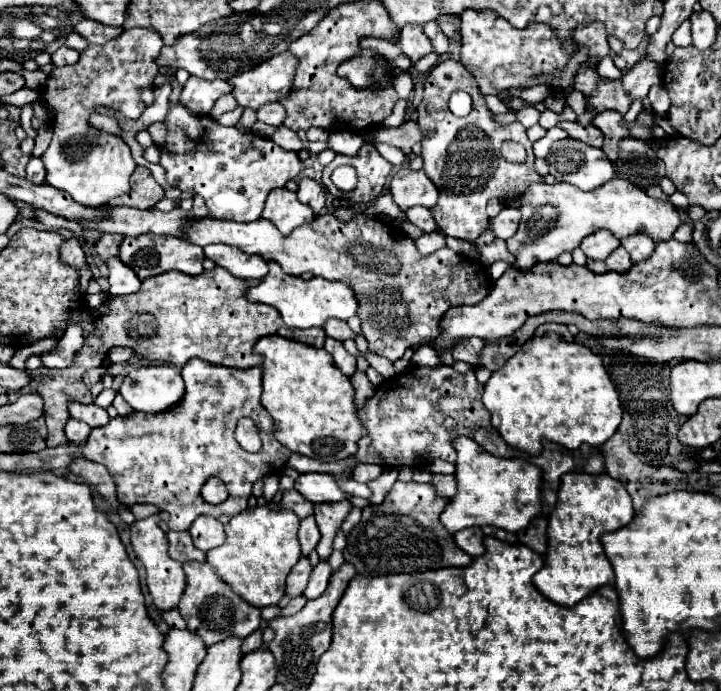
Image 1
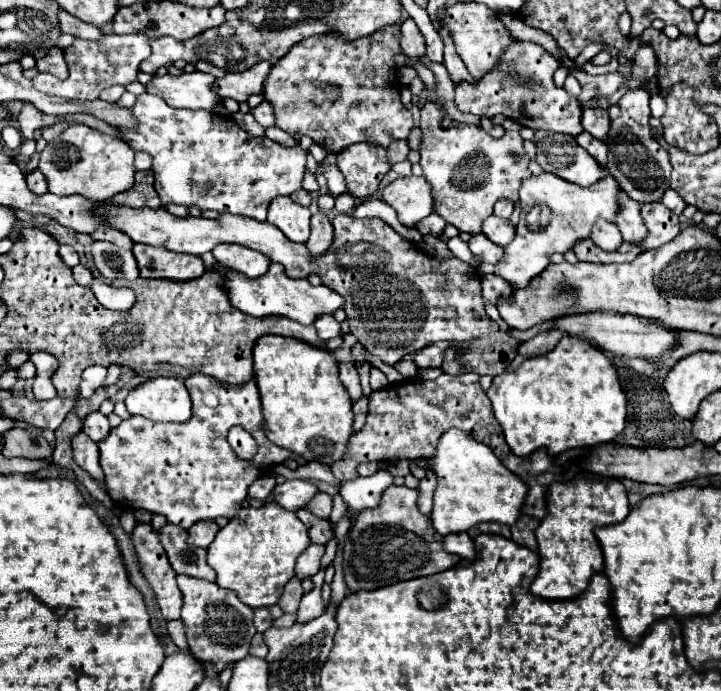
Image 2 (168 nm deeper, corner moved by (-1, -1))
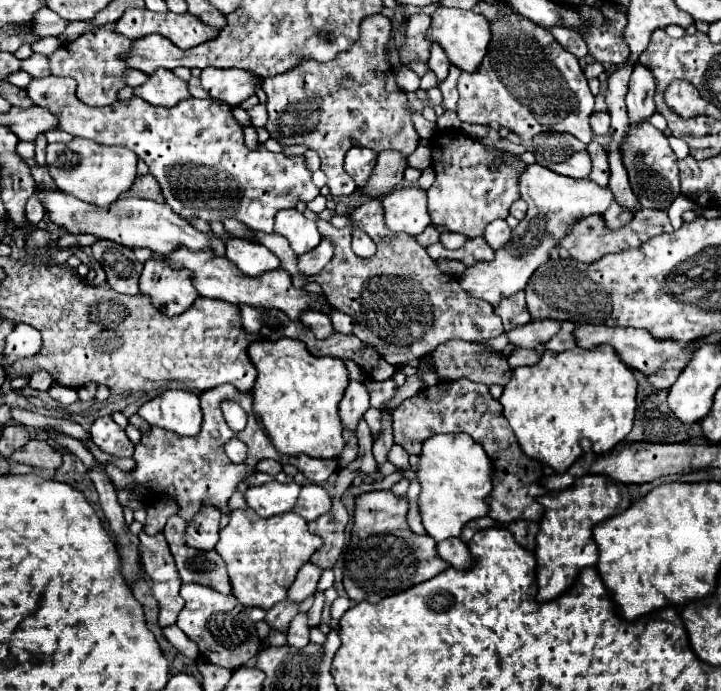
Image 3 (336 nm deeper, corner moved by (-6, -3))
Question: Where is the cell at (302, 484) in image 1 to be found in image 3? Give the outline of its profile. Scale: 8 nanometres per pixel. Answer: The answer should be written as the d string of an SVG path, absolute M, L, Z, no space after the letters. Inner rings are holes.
M273 481L259 487L249 487L245 493L245 499L247 499L247 505L255 509L261 517L273 517L273 515L293 511L299 493L301 493L299 483L283 485L279 481Z

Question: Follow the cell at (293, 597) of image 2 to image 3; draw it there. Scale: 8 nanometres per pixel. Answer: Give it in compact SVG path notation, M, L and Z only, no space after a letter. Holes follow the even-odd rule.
M285 599L285 601L281 601L279 605L275 605L271 611L267 611L265 621L267 621L273 629L287 631L289 623L293 621L293 617L295 617L297 613L299 613L299 605L297 605L297 603L291 603L291 599Z

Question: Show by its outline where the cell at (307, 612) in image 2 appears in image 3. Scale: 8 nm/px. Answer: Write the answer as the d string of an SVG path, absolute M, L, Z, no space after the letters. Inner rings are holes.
M299 613L287 631L287 643L291 647L305 647L309 643L309 625L307 625L309 613Z

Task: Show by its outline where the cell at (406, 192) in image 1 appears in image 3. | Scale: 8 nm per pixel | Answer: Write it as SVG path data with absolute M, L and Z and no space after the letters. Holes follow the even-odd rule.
M419 187L395 189L383 199L385 223L395 233L419 235L429 223L427 195Z

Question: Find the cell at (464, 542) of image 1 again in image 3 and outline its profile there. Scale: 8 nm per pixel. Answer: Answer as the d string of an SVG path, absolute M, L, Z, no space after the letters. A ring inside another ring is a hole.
M445 539L443 543L437 543L437 555L451 567L467 569L473 563L473 557L463 539Z

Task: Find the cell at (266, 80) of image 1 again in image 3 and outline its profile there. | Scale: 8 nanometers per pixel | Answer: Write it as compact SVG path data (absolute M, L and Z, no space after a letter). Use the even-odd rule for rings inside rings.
M207 67L201 71L201 85L213 99L237 107L255 95L255 89L261 85L261 77L243 69Z

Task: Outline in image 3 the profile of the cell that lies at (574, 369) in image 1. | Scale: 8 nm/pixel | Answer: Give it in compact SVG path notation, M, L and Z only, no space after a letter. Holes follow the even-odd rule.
M597 345L593 349L575 347L563 353L545 351L539 363L531 367L517 367L511 375L511 381L503 387L499 403L503 405L503 415L509 421L521 451L527 457L549 465L557 473L565 473L581 455L607 453L627 437L633 427L637 407L635 389L637 381L633 371L619 359L611 345Z

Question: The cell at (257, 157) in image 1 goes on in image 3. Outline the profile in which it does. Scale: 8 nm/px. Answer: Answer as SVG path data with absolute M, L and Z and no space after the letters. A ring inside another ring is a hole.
M43 77L33 79L27 85L27 95L35 101L35 105L49 109L59 119L59 129L79 135L103 145L123 145L137 153L149 165L149 173L159 181L163 197L167 205L183 219L199 217L203 221L223 221L233 217L245 223L253 231L271 233L273 217L279 209L295 207L297 201L313 201L319 195L319 189L311 181L311 171L303 155L287 157L283 153L271 153L265 145L259 145L251 151L243 141L243 129L231 115L231 107L227 103L219 103L217 99L187 99L171 109L151 105L139 97L131 97L127 101L115 101L107 107L89 107L81 103L75 95L77 83L73 77Z

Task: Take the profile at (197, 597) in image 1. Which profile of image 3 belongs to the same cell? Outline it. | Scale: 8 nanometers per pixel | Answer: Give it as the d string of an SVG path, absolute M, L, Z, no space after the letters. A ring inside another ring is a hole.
M185 583L181 585L181 597L185 599L185 607L177 619L177 625L191 641L197 643L199 653L213 665L233 671L257 655L261 641L257 637L255 623L249 619L247 609L233 595L223 595L199 583Z

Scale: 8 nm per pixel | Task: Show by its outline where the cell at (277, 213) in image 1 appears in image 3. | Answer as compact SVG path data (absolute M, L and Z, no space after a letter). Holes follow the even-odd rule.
M283 209L275 215L275 233L287 237L297 255L311 251L321 241L315 221L307 219L297 209Z

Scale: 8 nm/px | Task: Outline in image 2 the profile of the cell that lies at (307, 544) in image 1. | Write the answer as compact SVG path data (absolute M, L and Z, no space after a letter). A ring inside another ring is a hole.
M310 545L296 561L296 569L294 569L294 577L298 577L298 581L306 579L306 577L314 577L320 571L320 559L324 555L324 547L322 545Z

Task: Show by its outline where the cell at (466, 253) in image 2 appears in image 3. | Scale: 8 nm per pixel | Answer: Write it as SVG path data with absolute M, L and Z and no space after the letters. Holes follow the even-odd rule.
M429 225L423 233L419 233L419 235L417 235L417 239L419 239L419 243L423 243L423 247L433 245L433 243L439 243L439 237L441 237L441 233L437 231L437 227L435 227L435 225Z

